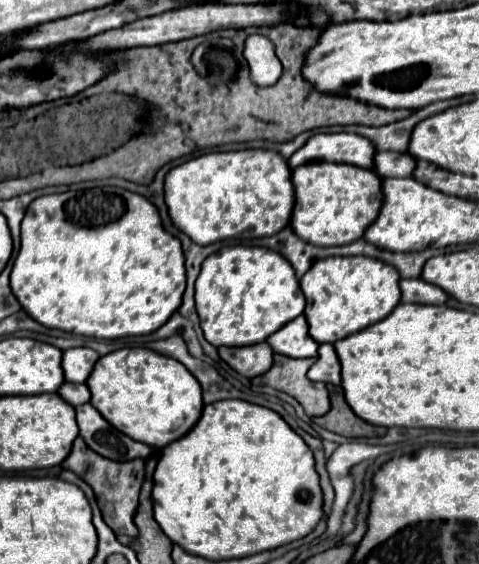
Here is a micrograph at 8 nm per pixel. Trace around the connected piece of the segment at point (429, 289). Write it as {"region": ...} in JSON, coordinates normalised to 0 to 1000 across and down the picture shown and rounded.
{"region":[[[839,495],[839,537],[898,537],[898,541],[927,541],[935,523],[885,495]]]}

